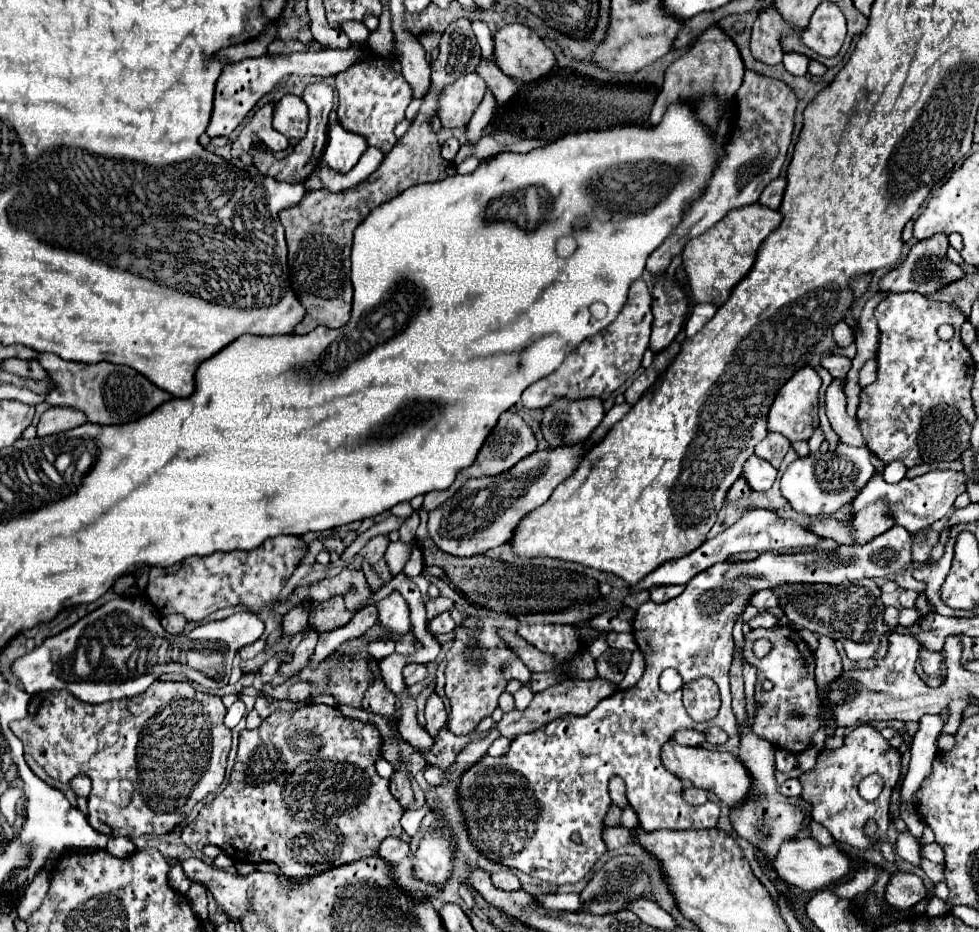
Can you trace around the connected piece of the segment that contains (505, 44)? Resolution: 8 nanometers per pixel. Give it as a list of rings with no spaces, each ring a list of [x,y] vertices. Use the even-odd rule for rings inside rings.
[[[509,24],[495,34],[495,64],[515,80],[535,82],[549,74],[557,62],[531,28]]]

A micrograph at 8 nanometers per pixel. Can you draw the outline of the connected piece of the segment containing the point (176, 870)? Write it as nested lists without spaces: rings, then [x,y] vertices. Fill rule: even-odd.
[[[179,860],[175,866],[171,866],[171,870],[169,870],[169,884],[171,884],[171,888],[173,888],[175,892],[187,894],[191,882],[189,882],[189,878],[185,876],[185,872],[183,872],[183,868],[181,868],[181,860]]]

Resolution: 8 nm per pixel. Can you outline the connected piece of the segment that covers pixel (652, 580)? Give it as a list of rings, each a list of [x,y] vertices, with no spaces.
[[[759,508],[759,510],[751,510],[745,512],[731,528],[727,528],[723,534],[703,542],[697,550],[693,550],[691,554],[679,558],[679,560],[671,560],[665,562],[663,566],[659,566],[659,570],[653,570],[651,574],[647,574],[647,578],[643,578],[643,582],[639,582],[637,586],[629,588],[629,592],[641,592],[641,590],[651,590],[655,586],[669,586],[669,584],[687,584],[695,574],[707,570],[709,566],[727,560],[731,554],[739,554],[739,552],[749,552],[749,550],[757,550],[757,552],[791,552],[791,550],[811,550],[815,548],[819,536],[815,536],[813,532],[803,530],[795,520],[783,520],[777,514]]]

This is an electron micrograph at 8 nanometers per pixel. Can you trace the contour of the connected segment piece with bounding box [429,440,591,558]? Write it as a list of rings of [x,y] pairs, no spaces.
[[[579,440],[575,446],[537,450],[499,476],[469,478],[457,494],[429,512],[429,536],[443,552],[465,558],[511,542],[515,526],[519,526],[523,516],[545,504],[551,492],[579,468],[589,450],[591,444]]]

